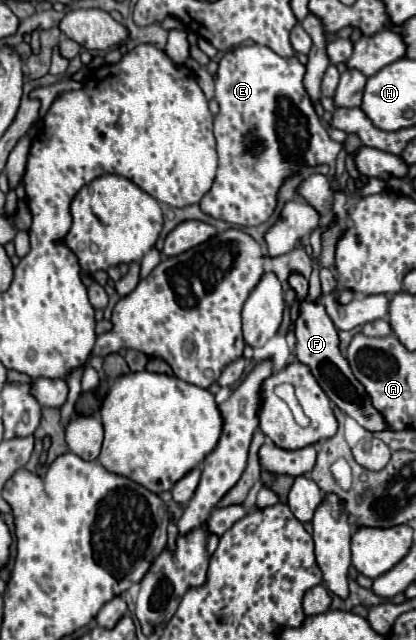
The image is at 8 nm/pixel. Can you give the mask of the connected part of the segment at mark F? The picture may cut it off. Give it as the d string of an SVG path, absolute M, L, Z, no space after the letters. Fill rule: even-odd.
M290 273L288 277L290 287L296 291L296 301L300 301L300 315L294 323L294 335L296 335L296 359L310 367L312 375L320 383L320 387L326 391L330 401L342 409L348 417L352 417L358 425L362 425L366 431L384 431L384 415L372 405L370 395L366 393L364 385L354 377L348 359L340 351L340 339L334 323L330 321L326 309L322 303L308 299L308 279L300 273Z

